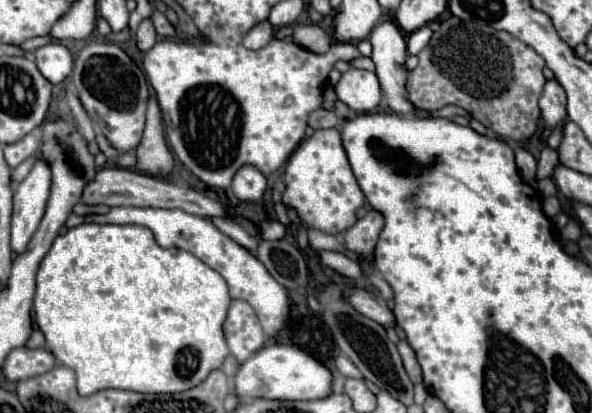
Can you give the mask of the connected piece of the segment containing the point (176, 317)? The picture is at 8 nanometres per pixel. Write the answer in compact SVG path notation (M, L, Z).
M84 222L80 226L68 228L66 234L60 234L44 260L38 268L36 278L36 298L34 298L34 316L36 324L46 336L46 348L52 352L56 362L60 360L62 366L68 366L76 372L78 380L78 392L80 396L90 396L106 388L122 388L122 390L134 390L134 392L156 392L156 394L170 394L170 392L184 392L186 388L194 388L200 384L214 368L220 368L224 358L230 354L230 348L226 348L226 340L222 336L222 320L226 320L226 312L230 306L230 294L226 280L206 266L202 260L198 260L194 254L178 248L160 248L154 240L154 234L146 226L120 226L120 224L98 224L98 222Z

